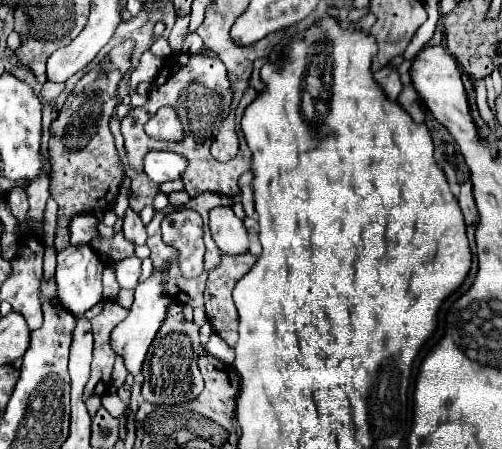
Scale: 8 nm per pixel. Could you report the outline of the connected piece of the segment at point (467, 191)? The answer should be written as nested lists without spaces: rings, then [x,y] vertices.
[[[470,182],[462,184],[462,192],[460,192],[458,202],[460,202],[462,214],[466,218],[466,224],[474,224],[476,216],[478,216],[478,210],[476,210],[476,204],[474,204],[474,198],[472,198],[472,184]]]

